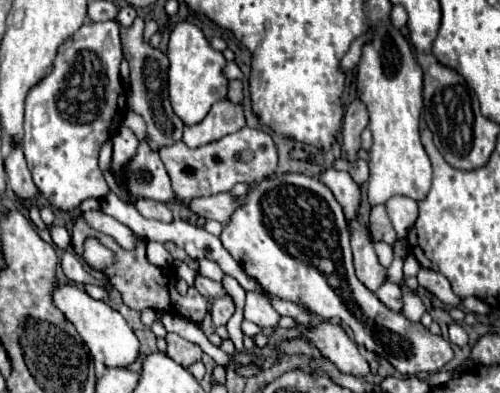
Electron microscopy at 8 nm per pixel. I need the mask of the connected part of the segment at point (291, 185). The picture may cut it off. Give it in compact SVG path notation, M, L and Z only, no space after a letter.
M284 173L276 179L260 181L254 189L248 191L246 203L234 211L230 223L222 229L220 241L228 253L246 269L246 273L272 295L290 299L322 319L338 319L354 333L356 343L364 345L372 353L382 355L404 375L418 375L422 371L436 373L454 357L450 343L442 335L434 335L422 323L414 323L404 313L386 307L376 297L376 293L372 293L356 277L350 251L350 233L342 205L336 201L332 191L314 177L302 173Z

